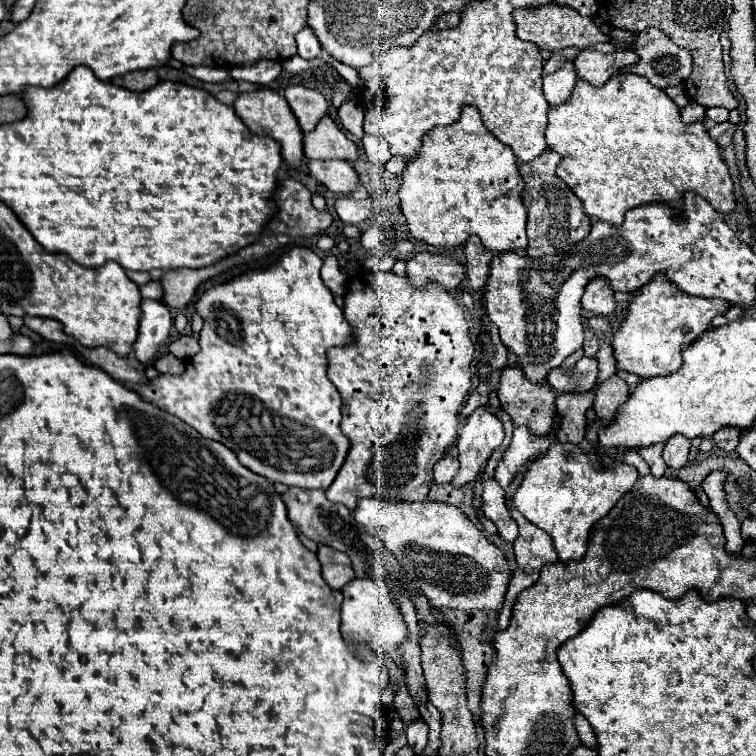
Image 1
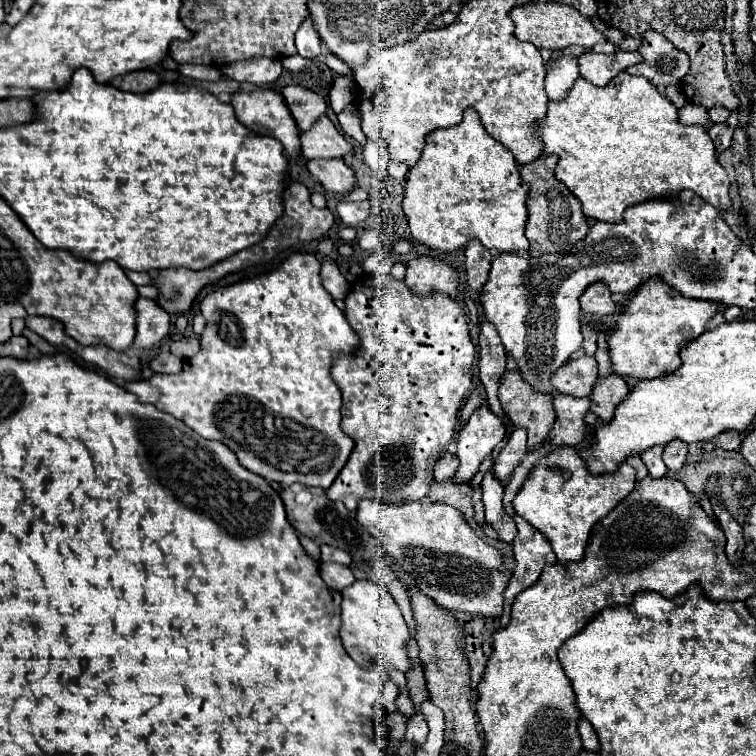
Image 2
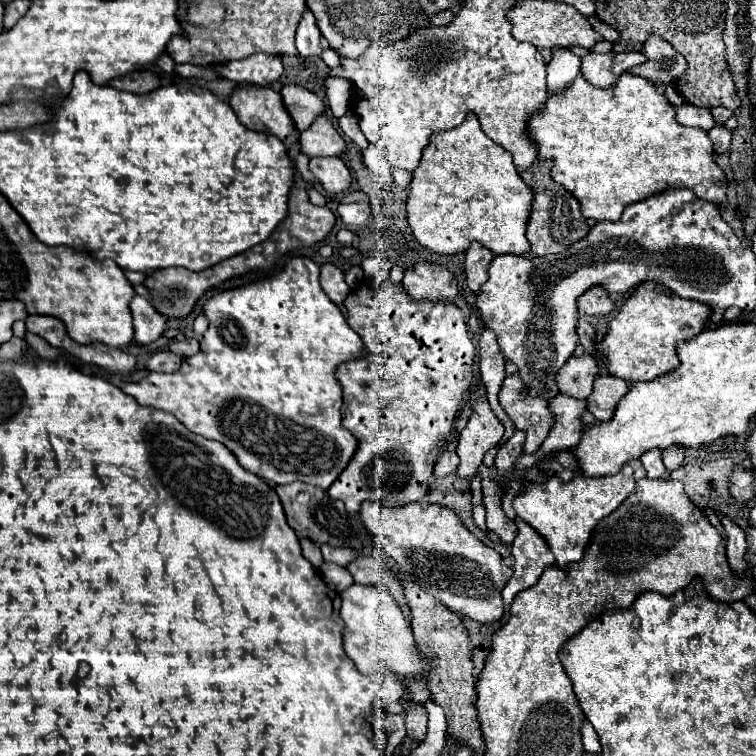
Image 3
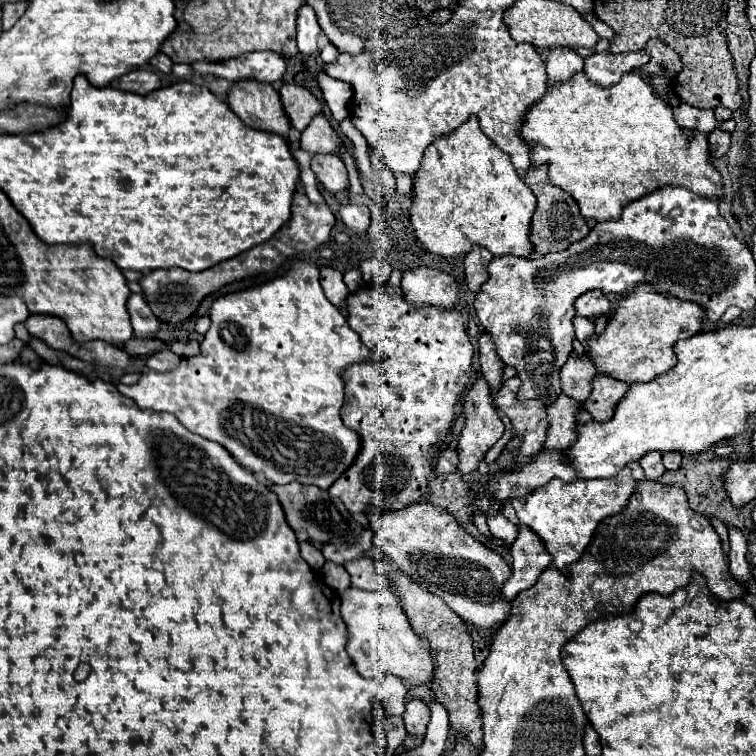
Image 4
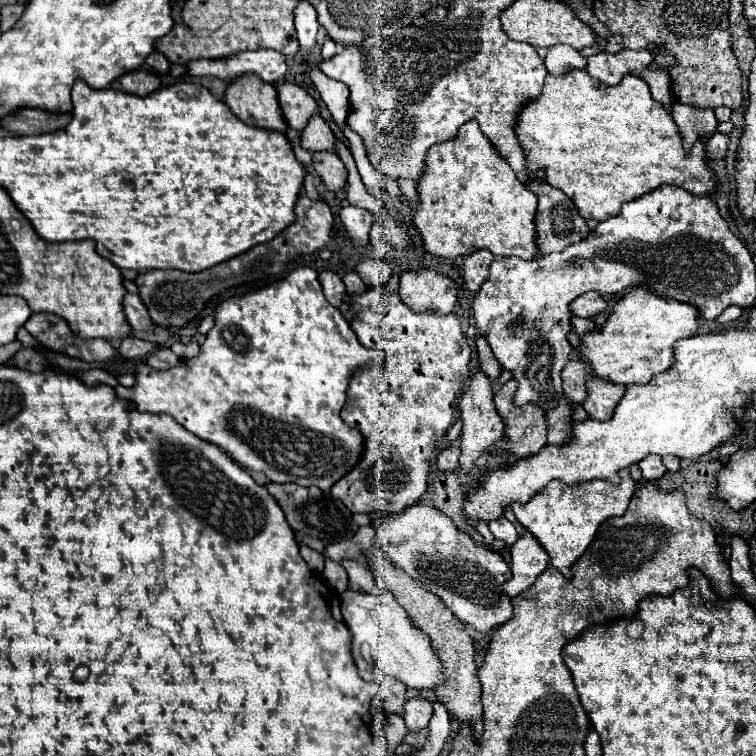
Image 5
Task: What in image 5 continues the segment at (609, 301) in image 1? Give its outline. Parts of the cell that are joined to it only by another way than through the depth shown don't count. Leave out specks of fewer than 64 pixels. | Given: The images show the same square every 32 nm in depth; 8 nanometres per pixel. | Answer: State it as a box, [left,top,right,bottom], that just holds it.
[570,292,606,318]

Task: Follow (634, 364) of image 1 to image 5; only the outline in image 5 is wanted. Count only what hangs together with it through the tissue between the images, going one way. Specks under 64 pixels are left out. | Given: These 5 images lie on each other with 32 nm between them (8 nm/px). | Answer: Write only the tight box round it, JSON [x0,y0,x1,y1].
[578,286,698,384]

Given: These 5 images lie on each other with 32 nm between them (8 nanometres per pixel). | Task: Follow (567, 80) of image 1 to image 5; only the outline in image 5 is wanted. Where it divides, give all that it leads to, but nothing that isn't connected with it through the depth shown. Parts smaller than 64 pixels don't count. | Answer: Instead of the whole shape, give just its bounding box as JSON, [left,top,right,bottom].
[544,44,588,76]

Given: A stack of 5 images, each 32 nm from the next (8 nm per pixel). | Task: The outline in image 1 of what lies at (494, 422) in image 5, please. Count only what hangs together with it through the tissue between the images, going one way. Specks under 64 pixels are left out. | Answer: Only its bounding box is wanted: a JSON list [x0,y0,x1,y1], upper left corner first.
[454,406,504,486]

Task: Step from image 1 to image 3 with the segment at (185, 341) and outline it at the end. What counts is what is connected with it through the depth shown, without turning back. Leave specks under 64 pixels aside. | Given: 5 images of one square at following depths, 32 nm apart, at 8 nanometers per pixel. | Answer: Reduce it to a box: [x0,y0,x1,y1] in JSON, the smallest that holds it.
[170,338,198,358]

